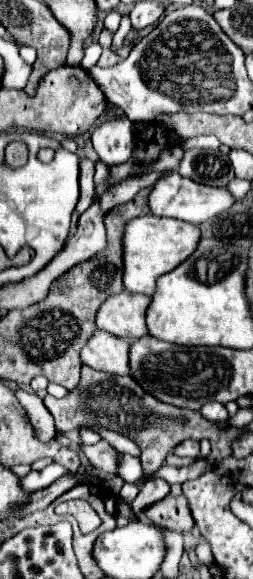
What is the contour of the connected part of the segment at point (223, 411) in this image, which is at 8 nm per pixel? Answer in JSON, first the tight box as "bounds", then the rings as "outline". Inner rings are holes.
{"bounds":[199,402,229,424],"outline":[[[207,402],[201,410],[199,410],[207,420],[215,422],[215,424],[223,424],[229,420],[229,412],[225,406],[221,406],[219,402]]]}

